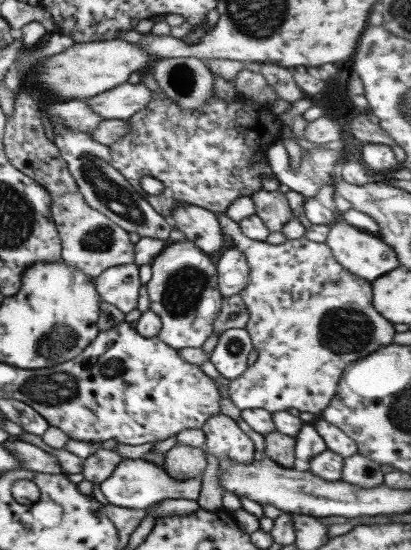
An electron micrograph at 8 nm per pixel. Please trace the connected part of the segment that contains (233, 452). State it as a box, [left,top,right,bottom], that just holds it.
[202,413,254,464]

